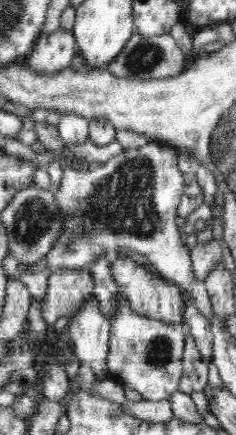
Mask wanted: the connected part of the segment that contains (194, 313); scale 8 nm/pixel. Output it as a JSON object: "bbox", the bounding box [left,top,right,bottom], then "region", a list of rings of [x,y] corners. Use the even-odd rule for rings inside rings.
{"bbox":[183,295,213,364],"region":[[[186,295],[183,309],[184,324],[189,327],[198,351],[209,364],[213,363],[213,341],[211,334],[211,321],[198,311],[192,296]]]}

